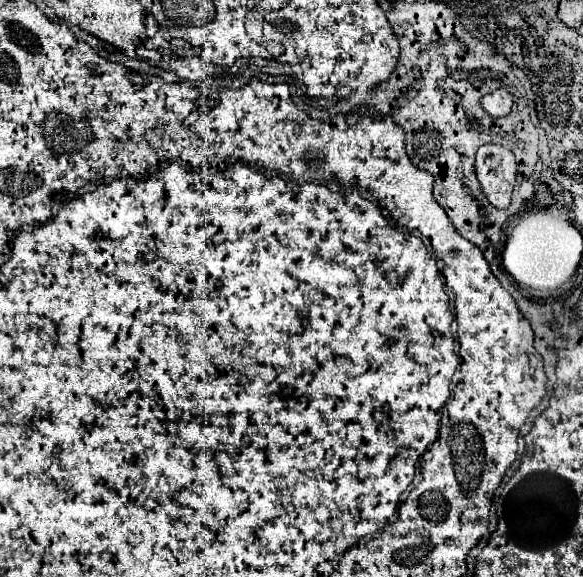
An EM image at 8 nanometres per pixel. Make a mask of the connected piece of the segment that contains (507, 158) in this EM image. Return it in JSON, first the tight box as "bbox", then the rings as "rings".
{"bbox":[475,144,515,208],"rings":[[[495,144],[481,146],[475,156],[475,174],[479,178],[485,198],[495,208],[507,208],[511,204],[511,192],[515,186],[515,154]]]}

